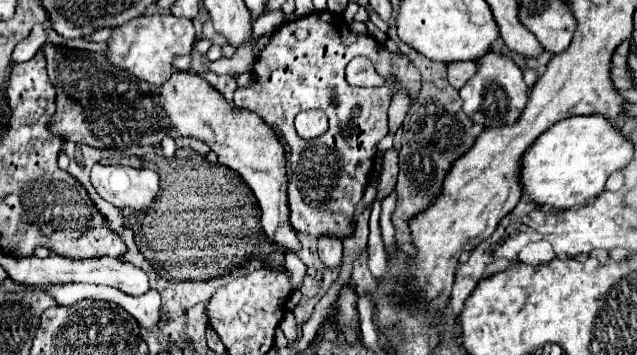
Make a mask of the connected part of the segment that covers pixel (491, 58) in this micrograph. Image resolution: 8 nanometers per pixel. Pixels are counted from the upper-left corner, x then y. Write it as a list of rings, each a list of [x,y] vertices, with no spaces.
[[[490,51],[488,55],[484,55],[484,59],[478,61],[478,75],[474,75],[460,89],[460,97],[464,101],[462,111],[476,125],[480,125],[484,129],[510,127],[520,119],[520,115],[522,115],[522,111],[524,111],[524,107],[528,103],[528,87],[522,81],[520,67],[512,59]]]

